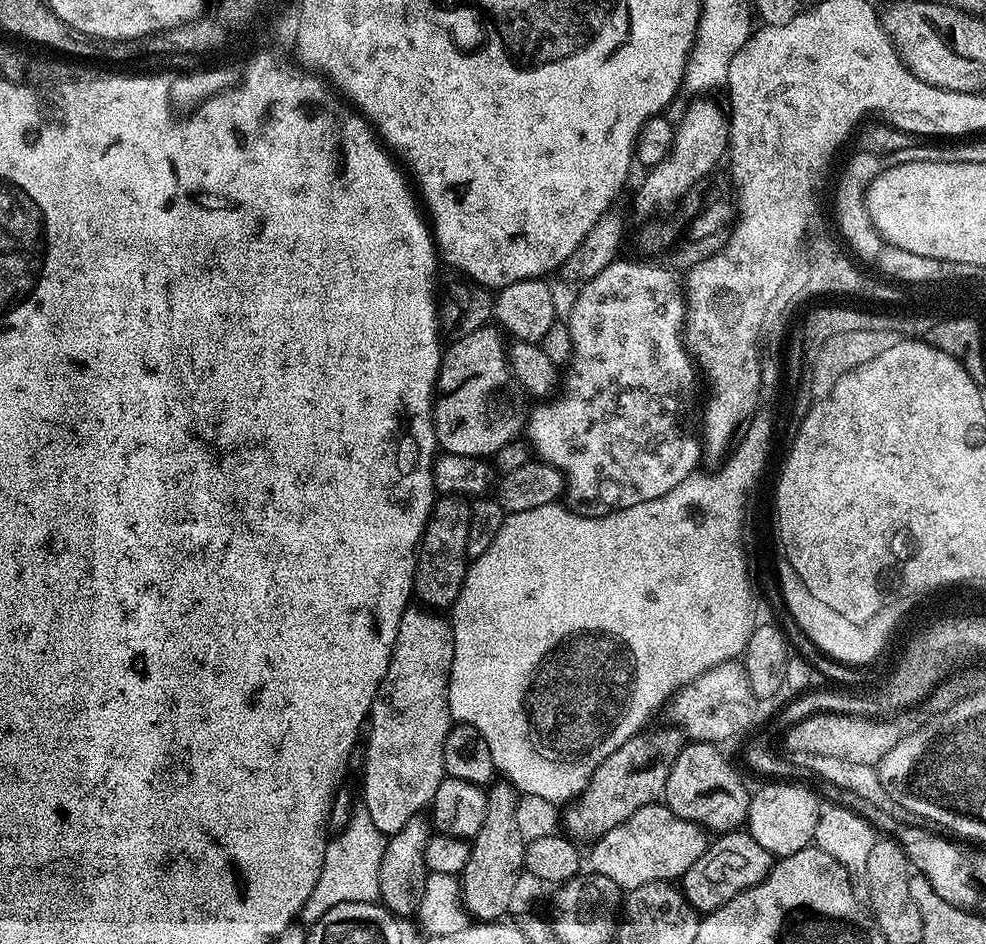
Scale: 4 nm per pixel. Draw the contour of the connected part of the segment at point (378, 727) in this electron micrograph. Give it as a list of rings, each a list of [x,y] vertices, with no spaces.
[[[409,610],[402,614],[396,641],[392,647],[390,666],[384,681],[372,703],[368,749],[364,752],[364,804],[363,811],[370,814],[374,826],[391,837],[402,830],[412,819],[419,817],[424,808],[431,805],[438,786],[445,778],[443,748],[446,734],[454,727],[452,711],[448,705],[448,679],[454,658],[452,630],[447,619],[438,620],[437,615],[426,610]]]

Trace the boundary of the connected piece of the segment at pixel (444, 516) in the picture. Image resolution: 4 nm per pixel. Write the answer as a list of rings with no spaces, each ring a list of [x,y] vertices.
[[[440,498],[437,499],[436,505],[432,507],[432,513],[430,514],[430,518],[428,519],[427,526],[424,527],[424,534],[420,539],[420,546],[416,549],[416,577],[414,578],[414,582],[412,583],[412,587],[414,589],[415,599],[418,601],[421,600],[423,607],[428,610],[438,610],[434,608],[444,608],[444,610],[451,609],[452,604],[458,598],[458,594],[462,590],[462,582],[466,578],[466,574],[468,573],[468,566],[470,563],[470,557],[468,555],[468,551],[466,550],[466,537],[470,535],[470,507],[463,499],[460,498]]]

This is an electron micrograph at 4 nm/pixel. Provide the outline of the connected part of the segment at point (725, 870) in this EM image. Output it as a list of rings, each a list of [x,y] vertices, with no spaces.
[[[733,830],[717,835],[709,843],[702,858],[698,858],[698,862],[694,862],[690,870],[686,870],[682,878],[684,897],[697,913],[707,914],[730,902],[730,898],[734,898],[740,892],[765,880],[773,863],[774,857],[765,848],[758,846],[758,842],[754,842],[754,838],[748,835],[747,831]]]

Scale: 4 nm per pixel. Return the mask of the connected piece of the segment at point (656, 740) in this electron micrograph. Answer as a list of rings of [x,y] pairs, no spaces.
[[[649,727],[637,736],[631,736],[610,758],[606,758],[594,770],[594,774],[583,795],[575,805],[572,814],[567,815],[566,828],[573,837],[581,836],[587,842],[595,842],[600,837],[614,830],[614,826],[622,826],[630,814],[638,814],[642,806],[657,803],[663,797],[664,787],[670,778],[670,770],[683,750],[686,737],[679,727]]]

